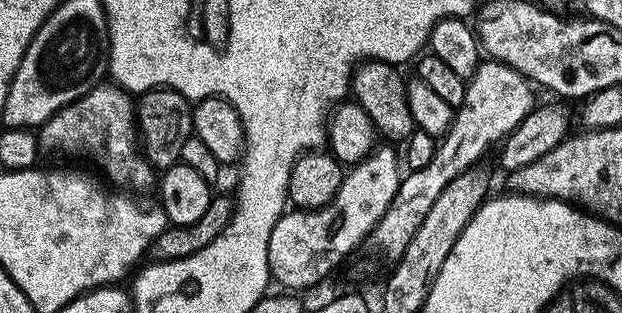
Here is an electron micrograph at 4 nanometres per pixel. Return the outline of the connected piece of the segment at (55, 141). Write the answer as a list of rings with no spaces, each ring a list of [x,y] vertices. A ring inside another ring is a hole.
[[[105,86],[91,88],[86,95],[55,112],[39,129],[41,150],[62,151],[77,159],[94,159],[110,184],[125,182],[141,187],[151,168],[139,150],[134,100],[123,87]]]

